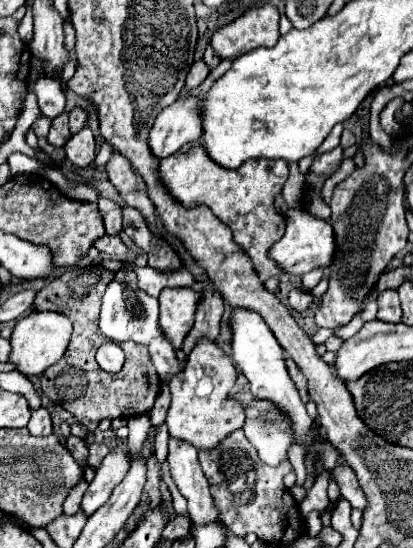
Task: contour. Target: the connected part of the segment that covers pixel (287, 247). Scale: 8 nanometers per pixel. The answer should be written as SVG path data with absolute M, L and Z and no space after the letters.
M288 210L286 234L270 250L270 258L278 262L290 274L304 274L314 268L328 268L336 254L336 236L332 236L332 224L310 216L306 210Z

